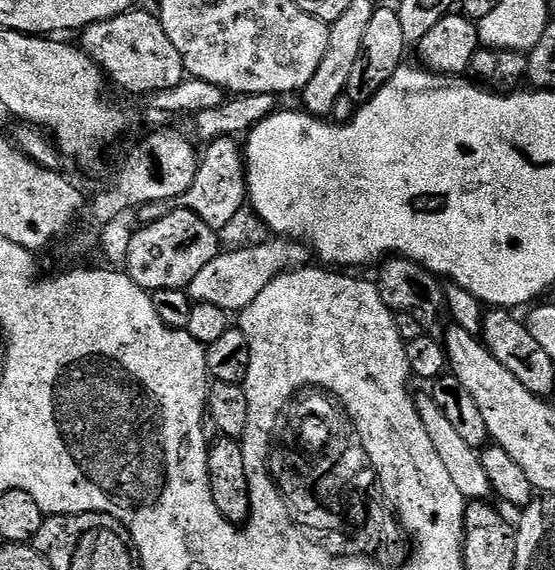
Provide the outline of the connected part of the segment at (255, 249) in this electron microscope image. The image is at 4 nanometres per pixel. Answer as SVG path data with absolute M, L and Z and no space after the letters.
M281 236L267 240L259 246L243 245L243 250L219 252L216 260L212 260L196 275L196 280L188 287L190 301L216 304L216 308L224 308L231 312L241 312L276 280L276 276L288 270L301 267L307 261L308 250L303 243L287 240Z

